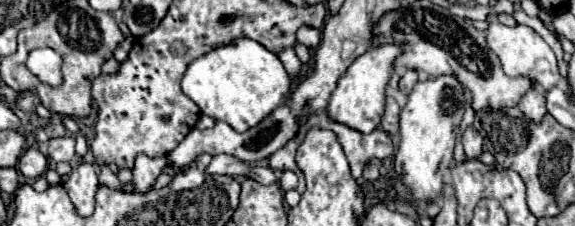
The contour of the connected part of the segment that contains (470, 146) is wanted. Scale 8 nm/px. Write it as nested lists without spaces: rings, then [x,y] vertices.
[[[466,127],[466,131],[462,133],[462,145],[466,151],[468,159],[478,159],[482,153],[482,137],[474,127]]]

